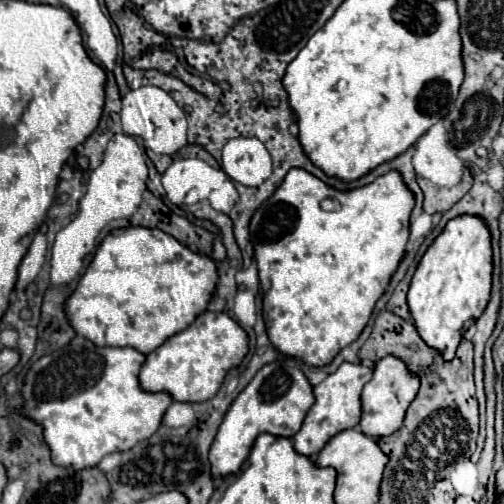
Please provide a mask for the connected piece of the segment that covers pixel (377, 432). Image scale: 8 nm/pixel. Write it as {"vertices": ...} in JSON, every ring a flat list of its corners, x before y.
{"vertices":[[395,356,381,358,373,368,373,378,363,386,361,392,361,408,363,408,359,420,361,432,367,434,369,438,379,438,399,430,417,390,419,390,419,376,413,376,399,358]]}

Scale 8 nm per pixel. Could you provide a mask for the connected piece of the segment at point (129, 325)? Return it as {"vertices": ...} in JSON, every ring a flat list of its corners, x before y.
{"vertices":[[129,226,111,230,99,244,77,290,65,300,65,316,73,330,95,346,131,346,141,354,159,348,169,336,185,330,205,312,217,282,217,268,209,256,195,254,163,230]]}

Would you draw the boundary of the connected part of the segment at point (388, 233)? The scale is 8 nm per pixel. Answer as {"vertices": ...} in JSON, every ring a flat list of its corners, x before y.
{"vertices":[[289,170,279,190,255,210,249,224,253,260,263,290,261,314,275,350,293,356,307,366,325,366,337,356,337,352,359,338,371,318,375,302,385,292,403,258,413,206,415,196,395,170,351,192,329,188,305,170]]}

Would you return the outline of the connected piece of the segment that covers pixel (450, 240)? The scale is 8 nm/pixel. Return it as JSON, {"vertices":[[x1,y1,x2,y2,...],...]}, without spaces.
{"vertices":[[457,216,449,220,445,230,435,238,435,242,429,246,429,250,421,258,409,286,407,304,409,304,413,324,419,330,419,336,423,338,423,342,427,342,427,346,431,346,433,350,439,350,443,360,455,358,455,350,459,342,463,340,463,334,483,314,489,302,489,292,491,292,491,270,493,270,491,236,485,222,475,216]]}

